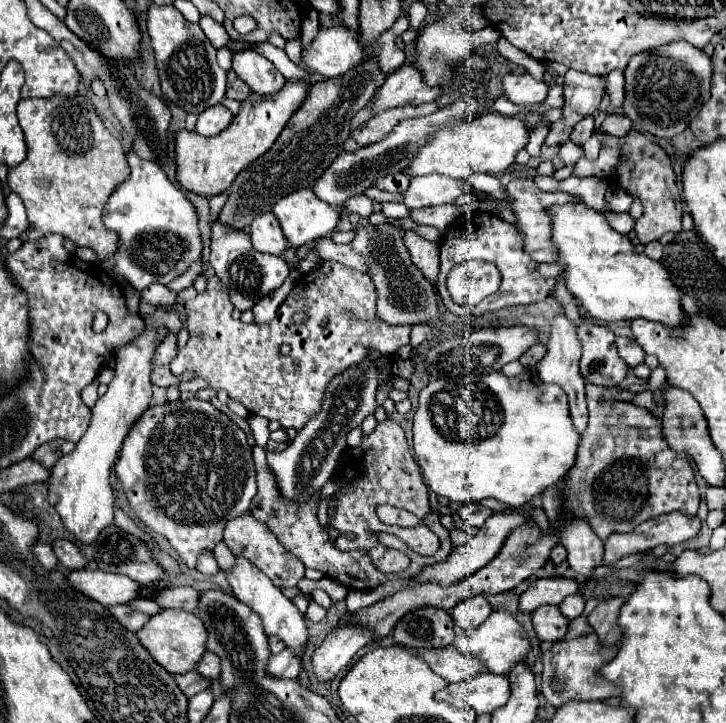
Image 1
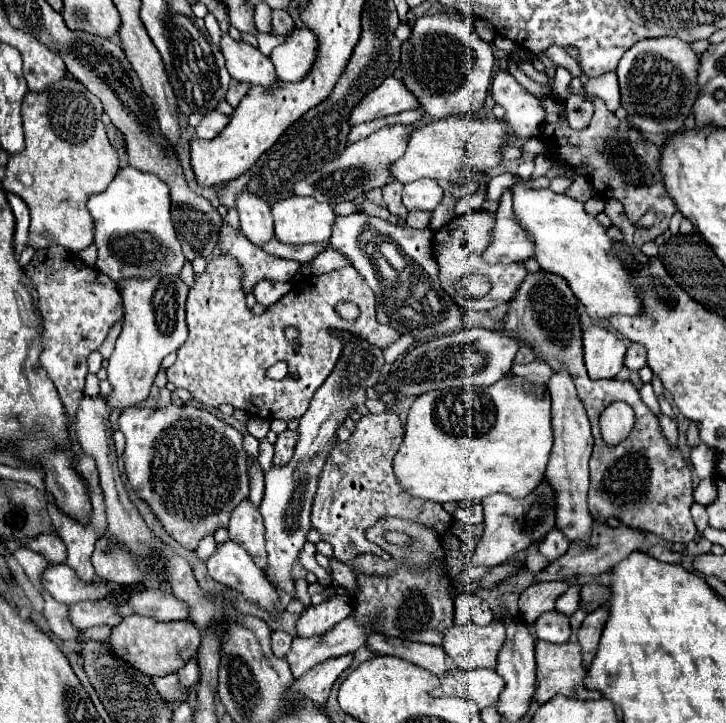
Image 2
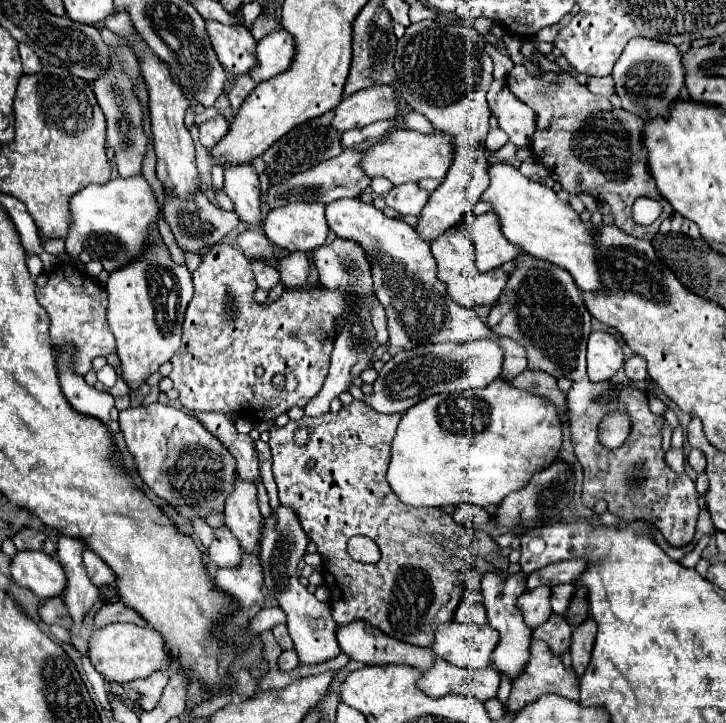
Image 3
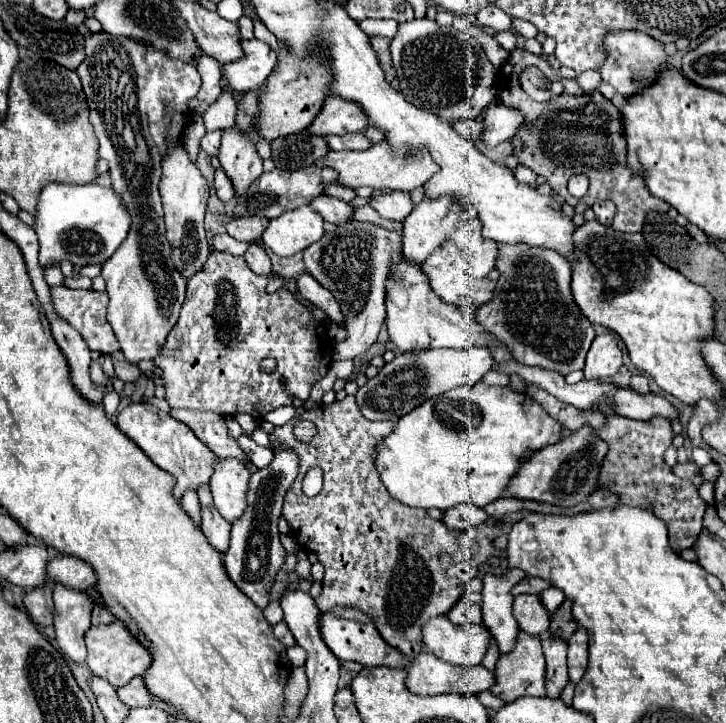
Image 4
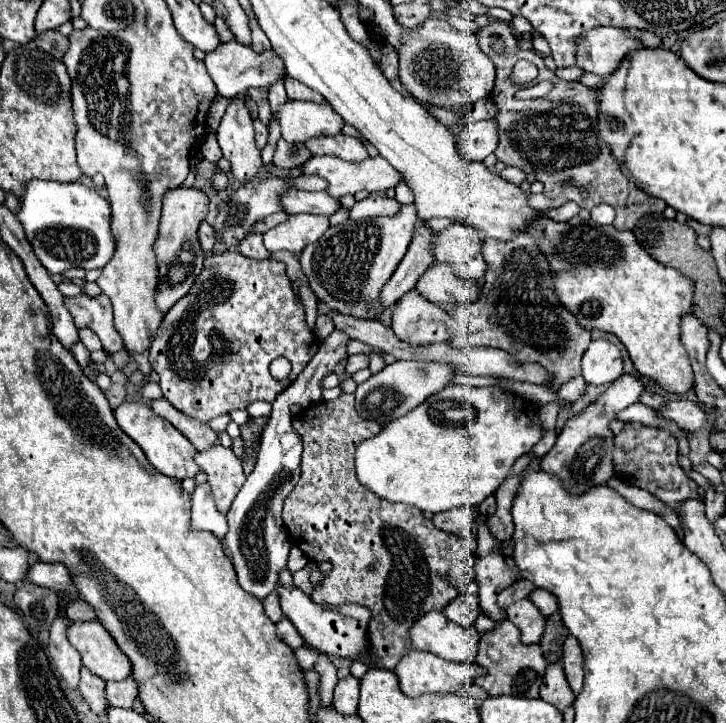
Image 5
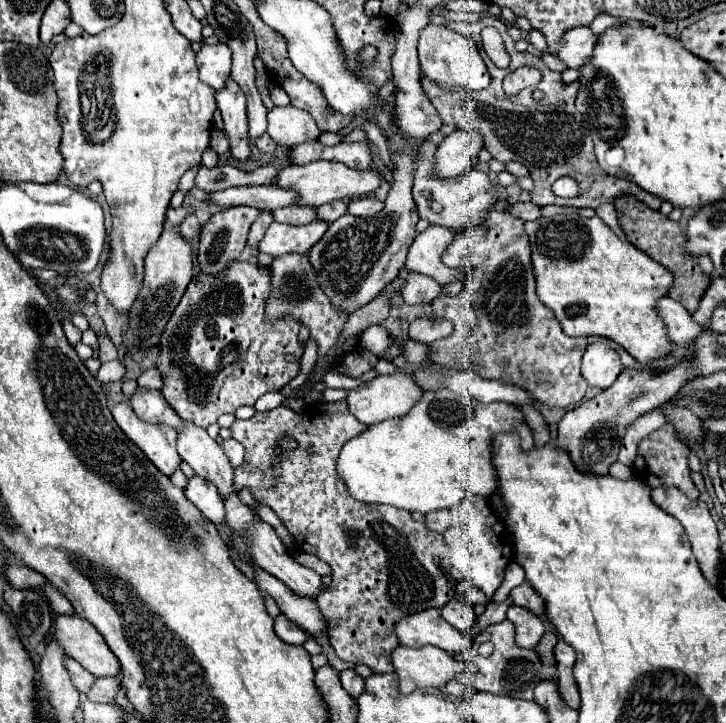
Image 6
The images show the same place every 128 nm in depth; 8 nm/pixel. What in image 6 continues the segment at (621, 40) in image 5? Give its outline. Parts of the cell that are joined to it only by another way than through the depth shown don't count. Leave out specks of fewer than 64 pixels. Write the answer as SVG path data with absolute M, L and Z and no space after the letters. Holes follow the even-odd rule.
M586 26L568 30L560 40L560 60L568 68L582 68L592 58L596 40L598 36Z

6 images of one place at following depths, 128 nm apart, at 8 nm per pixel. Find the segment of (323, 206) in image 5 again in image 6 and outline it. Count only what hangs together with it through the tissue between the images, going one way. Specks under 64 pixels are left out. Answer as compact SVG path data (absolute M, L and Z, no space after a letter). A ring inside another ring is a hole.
M234 186L220 192L212 192L210 200L222 206L244 204L260 210L276 210L276 208L294 206L298 200L298 194L278 186Z

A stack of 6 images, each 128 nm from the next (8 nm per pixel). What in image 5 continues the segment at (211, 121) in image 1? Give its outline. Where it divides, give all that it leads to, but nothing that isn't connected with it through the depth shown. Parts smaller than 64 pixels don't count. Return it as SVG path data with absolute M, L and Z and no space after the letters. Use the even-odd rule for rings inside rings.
M206 134L204 140L200 142L200 152L204 154L204 158L208 162L218 162L222 158L222 152L220 152L220 146L218 146L218 140L216 140L216 134Z

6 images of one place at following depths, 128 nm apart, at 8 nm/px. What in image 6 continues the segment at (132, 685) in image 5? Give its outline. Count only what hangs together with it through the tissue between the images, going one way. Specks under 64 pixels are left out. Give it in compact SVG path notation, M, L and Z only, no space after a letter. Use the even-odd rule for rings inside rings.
M120 676L114 678L98 678L92 686L92 692L88 692L88 700L92 702L116 702L116 694L122 688Z

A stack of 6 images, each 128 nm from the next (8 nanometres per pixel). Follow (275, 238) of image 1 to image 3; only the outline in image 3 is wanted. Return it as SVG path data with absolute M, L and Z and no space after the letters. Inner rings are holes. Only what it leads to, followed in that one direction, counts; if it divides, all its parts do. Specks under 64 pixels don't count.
M252 164L228 166L224 172L224 192L234 202L234 210L242 222L262 226L260 182Z

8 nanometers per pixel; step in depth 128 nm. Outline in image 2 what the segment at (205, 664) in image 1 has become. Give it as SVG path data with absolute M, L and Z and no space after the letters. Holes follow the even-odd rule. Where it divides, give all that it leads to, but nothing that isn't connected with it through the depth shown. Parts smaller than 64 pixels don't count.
M192 658L184 668L178 670L180 682L184 686L196 686L198 684L198 676L200 676L200 666L198 666L198 658Z

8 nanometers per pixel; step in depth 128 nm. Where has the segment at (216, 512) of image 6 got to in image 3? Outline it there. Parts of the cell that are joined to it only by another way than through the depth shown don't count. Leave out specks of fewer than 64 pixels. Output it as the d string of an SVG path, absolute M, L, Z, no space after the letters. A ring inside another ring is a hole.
M226 526L216 530L216 540L208 548L208 556L210 556L212 564L216 564L218 568L240 566L240 562L242 562L240 542L236 540L236 536L232 536L232 532L228 532Z

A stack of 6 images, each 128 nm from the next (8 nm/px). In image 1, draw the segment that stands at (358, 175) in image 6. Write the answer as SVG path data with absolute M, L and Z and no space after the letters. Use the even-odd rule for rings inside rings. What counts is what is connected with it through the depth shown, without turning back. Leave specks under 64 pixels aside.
M486 114L478 116L472 124L442 128L440 132L432 134L430 144L418 150L410 164L410 176L424 176L434 172L452 178L470 178L476 172L500 176L510 166L514 166L516 154L528 144L528 132L530 126L524 118L502 114Z

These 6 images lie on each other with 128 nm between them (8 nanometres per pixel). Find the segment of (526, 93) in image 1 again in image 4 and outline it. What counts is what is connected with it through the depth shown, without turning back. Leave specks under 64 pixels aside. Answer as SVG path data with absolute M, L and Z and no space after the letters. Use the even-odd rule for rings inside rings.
M492 100L488 106L488 114L484 118L482 142L486 142L488 146L498 146L500 142L512 138L522 124L524 116L520 110L510 108L500 100Z

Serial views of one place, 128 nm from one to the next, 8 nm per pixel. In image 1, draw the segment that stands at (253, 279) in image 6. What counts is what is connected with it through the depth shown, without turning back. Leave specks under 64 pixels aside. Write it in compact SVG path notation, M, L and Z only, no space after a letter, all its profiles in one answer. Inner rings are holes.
M324 260L316 270L304 276L296 284L296 288L292 288L292 296L284 300L272 324L244 324L230 316L232 302L228 300L228 290L224 290L224 284L220 284L220 280L216 280L214 276L208 280L206 292L186 302L188 310L186 326L190 330L190 340L184 348L178 350L178 356L172 360L170 370L174 376L184 374L186 370L194 370L196 376L208 380L216 392L226 390L230 398L242 402L250 414L258 414L268 420L278 420L286 430L288 428L300 430L310 418L314 418L320 412L326 386L334 376L346 372L352 366L362 364L364 360L370 360L372 352L380 356L392 356L396 350L410 344L410 326L408 324L392 326L380 320L376 316L376 300L378 300L376 286L368 274L356 272L340 262ZM298 310L304 310L308 314L308 320L300 326L294 326L290 318ZM280 344L290 346L288 356L280 352Z

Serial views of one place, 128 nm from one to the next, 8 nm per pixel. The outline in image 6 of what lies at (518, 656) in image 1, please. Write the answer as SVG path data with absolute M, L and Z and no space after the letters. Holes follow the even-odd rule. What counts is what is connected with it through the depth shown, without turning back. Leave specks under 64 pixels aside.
M436 608L406 616L396 626L396 634L400 644L410 648L422 648L430 644L442 648L448 654L460 654L470 646L470 638L452 628Z

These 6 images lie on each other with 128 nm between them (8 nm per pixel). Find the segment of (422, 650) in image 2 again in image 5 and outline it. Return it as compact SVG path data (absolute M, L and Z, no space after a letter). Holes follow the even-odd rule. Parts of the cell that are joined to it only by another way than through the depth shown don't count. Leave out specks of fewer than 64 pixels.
M278 584L278 594L280 594L280 604L284 610L284 616L292 620L292 624L298 628L300 636L314 646L316 650L336 656L336 658L362 658L368 656L368 623L371 612L368 608L355 605L345 604L342 606L331 606L325 604L316 604L298 588L284 588Z

